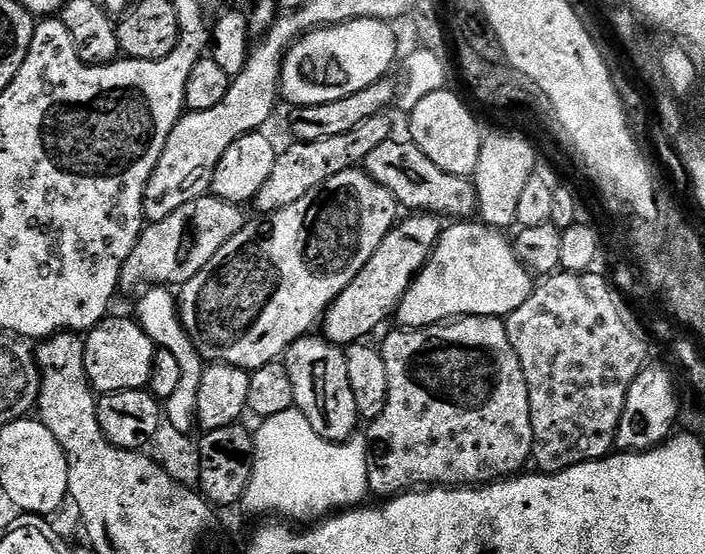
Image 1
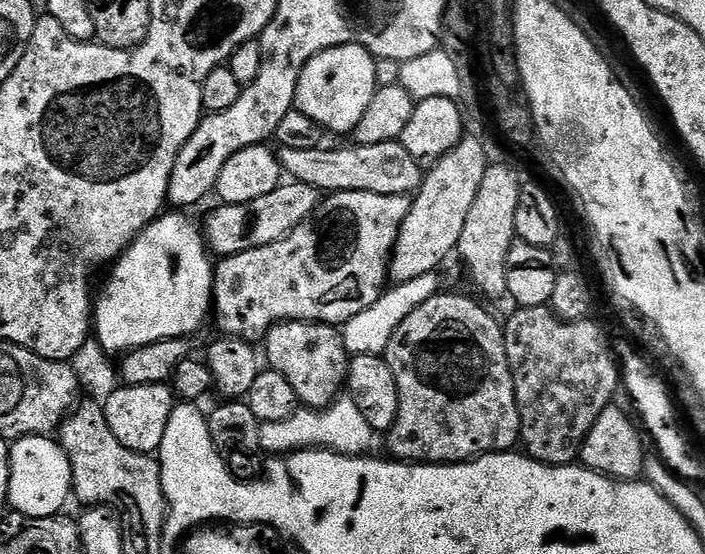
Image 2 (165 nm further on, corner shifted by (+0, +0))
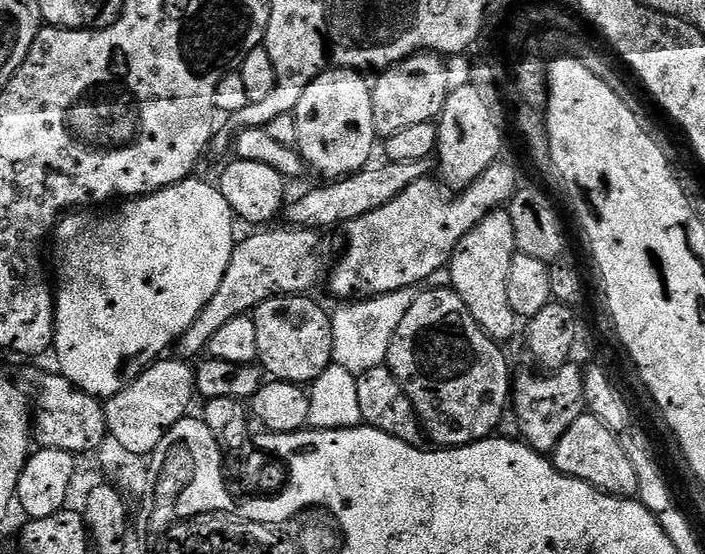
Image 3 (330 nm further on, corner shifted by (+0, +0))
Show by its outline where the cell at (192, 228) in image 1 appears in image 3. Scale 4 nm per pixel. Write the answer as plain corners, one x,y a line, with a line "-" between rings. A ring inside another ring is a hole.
388,160
375,168
369,166
360,169
352,176
339,180
321,183
321,188
312,188
304,192
296,201
286,208
287,223
298,228
325,230
335,224
347,226
352,220
362,218
362,214
370,214
370,210
378,210
378,206
386,206
406,190
406,186
414,186
414,182
425,179
429,175
428,160
422,162
394,162

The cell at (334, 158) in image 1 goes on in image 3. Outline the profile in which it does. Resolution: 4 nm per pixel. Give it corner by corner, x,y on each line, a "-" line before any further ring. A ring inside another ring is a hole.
417,54
407,60
385,68
372,84
372,105
376,135
387,138
406,130
406,126
418,126
418,122
433,123
448,101
447,66
436,54

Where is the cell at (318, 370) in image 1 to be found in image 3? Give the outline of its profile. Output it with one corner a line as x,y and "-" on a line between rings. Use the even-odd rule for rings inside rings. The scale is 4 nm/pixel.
308,294
298,296
275,296
262,302
251,313
254,330
258,333
258,354
256,359
259,367
271,379
285,380
291,384
310,386
332,364
332,318
329,309
324,309
313,297

